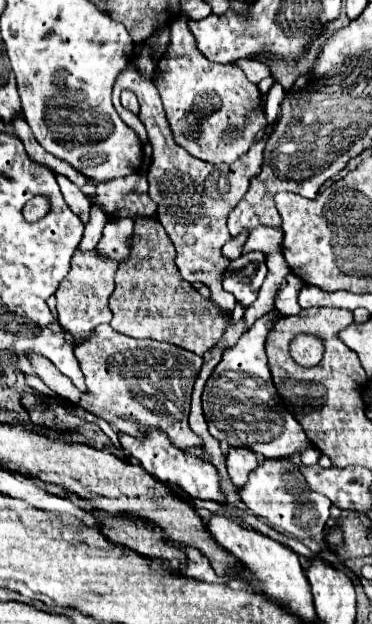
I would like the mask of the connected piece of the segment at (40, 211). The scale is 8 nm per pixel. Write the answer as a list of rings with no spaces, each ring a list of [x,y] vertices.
[[[34,196],[26,206],[24,206],[24,218],[28,222],[38,222],[50,212],[50,198],[46,196]]]

